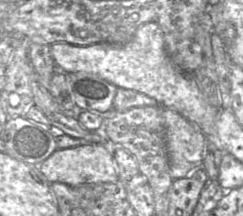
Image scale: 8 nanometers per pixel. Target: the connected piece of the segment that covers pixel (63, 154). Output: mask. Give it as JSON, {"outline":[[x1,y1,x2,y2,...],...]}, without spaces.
{"outline":[[107,141,57,149,39,165,39,170,49,183,59,182,72,187,118,182,118,170,113,158,112,148]]}

